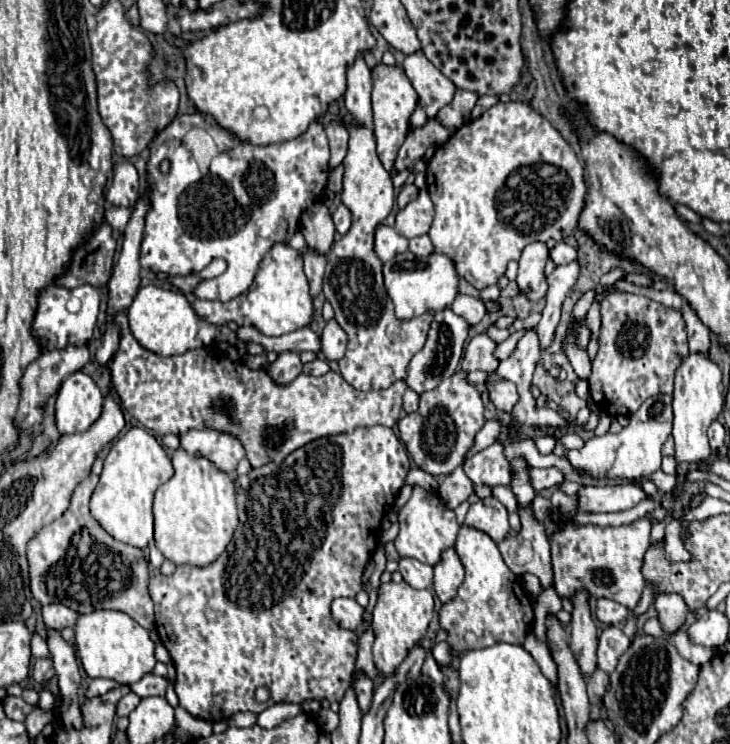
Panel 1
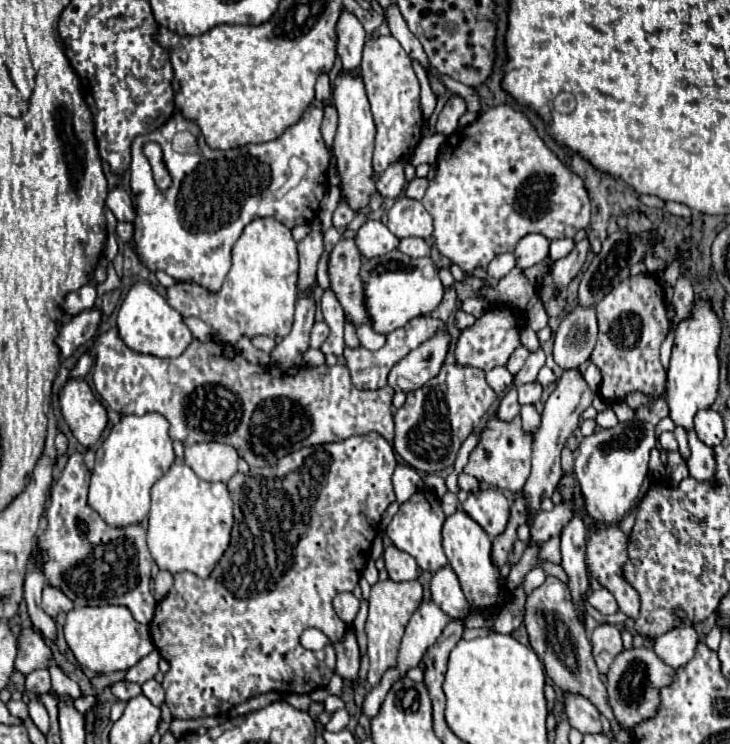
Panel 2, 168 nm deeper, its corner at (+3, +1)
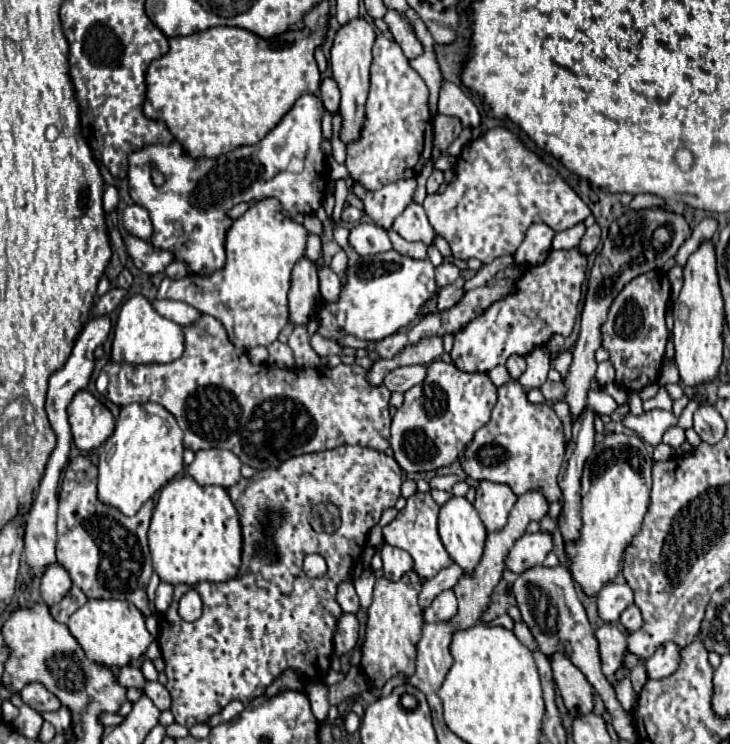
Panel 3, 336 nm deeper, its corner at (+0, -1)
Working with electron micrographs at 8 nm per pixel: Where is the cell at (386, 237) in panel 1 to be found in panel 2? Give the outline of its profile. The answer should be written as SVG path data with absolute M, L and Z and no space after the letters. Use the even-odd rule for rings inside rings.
M368 220L356 234L358 250L364 258L376 258L398 248L400 240L382 222Z

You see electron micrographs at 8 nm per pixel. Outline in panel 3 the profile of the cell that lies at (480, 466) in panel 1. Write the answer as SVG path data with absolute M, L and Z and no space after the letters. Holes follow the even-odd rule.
M511 380L497 388L497 404L493 408L491 422L477 430L465 448L461 468L473 480L509 484L517 496L531 490L541 490L545 500L551 504L561 498L557 474L563 454L565 434L555 410L547 404L531 404L525 388L517 380Z

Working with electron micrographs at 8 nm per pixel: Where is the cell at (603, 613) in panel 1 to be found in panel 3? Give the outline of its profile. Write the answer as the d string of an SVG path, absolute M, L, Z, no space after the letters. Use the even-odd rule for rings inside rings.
M611 582L599 592L597 602L599 602L599 616L605 622L615 624L621 612L633 604L633 590L627 584Z

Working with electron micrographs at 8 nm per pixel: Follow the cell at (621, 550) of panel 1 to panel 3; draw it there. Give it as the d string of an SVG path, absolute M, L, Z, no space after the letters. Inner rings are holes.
M635 604L629 606L629 608L621 614L621 624L625 626L627 632L635 632L635 630L641 628L643 620L641 620L641 612L639 612L639 608L637 608Z

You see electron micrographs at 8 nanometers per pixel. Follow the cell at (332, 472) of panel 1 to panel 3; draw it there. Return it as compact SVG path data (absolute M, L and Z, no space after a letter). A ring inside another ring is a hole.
M339 446L339 448L333 448L333 450L325 450L325 452L317 452L317 454L303 454L303 456L295 456L295 458L289 458L285 460L281 466L277 468L267 468L267 470L257 470L253 478L241 478L237 484L233 484L227 492L229 492L229 498L231 502L235 504L237 512L239 512L239 520L241 520L241 528L243 528L243 564L237 572L235 578L227 580L227 582L219 582L219 584L213 584L213 582L201 582L197 586L187 586L187 584L179 584L175 586L175 594L173 594L173 604L169 606L167 614L161 616L161 632L159 632L159 646L161 646L161 656L165 660L165 674L167 674L167 690L171 692L171 698L173 698L173 704L171 704L171 712L175 716L175 722L181 724L181 726L195 726L195 724L203 724L207 722L213 714L219 714L231 700L241 700L243 704L249 704L249 700L261 696L267 686L279 678L279 674L287 668L293 668L297 670L299 674L303 674L303 678L307 678L307 682L319 682L327 676L327 670L329 670L329 658L333 654L333 632L337 628L337 620L341 618L341 606L337 604L335 600L335 590L337 590L337 584L341 580L351 580L349 578L349 570L355 562L359 562L361 558L361 552L363 552L363 546L365 546L365 540L367 540L367 534L369 530L379 522L381 518L381 512L387 510L387 508L393 508L397 498L401 496L401 468L399 464L393 460L393 456L387 456L385 452L377 452L373 448L363 448L363 446ZM319 502L331 502L339 508L341 512L341 526L333 532L333 534L325 534L325 532L315 532L311 526L309 526L309 514L311 514L311 508ZM307 554L321 554L327 562L327 574L321 576L321 578L309 578L305 572L303 572L303 558ZM195 588L203 600L203 616L195 622L185 622L179 614L177 614L177 604L181 600L181 596Z

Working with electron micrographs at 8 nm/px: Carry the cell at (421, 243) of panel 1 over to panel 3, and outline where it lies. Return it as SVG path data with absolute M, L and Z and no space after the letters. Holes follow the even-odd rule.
M389 230L389 238L393 244L393 250L397 250L399 254L409 256L409 258L417 258L417 260L427 258L427 246L423 242L407 242L401 236L397 236L395 230Z

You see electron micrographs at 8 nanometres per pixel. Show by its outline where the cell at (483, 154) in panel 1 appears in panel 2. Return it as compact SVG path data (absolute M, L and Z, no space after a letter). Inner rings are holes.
M500 104L500 106L488 108L488 110L482 112L472 124L468 124L468 126L464 126L464 128L458 128L454 134L450 134L450 136L446 138L446 142L442 144L442 148L440 148L440 152L438 152L436 176L434 176L434 180L430 180L428 190L426 190L424 198L422 198L422 204L426 206L426 210L428 210L428 212L432 214L432 218L434 218L434 234L432 234L432 238L434 238L434 244L436 244L438 252L440 252L442 256L446 256L450 262L458 264L458 266L464 270L464 274L468 274L468 276L472 276L476 268L484 268L484 270L486 270L488 264L490 264L496 256L500 256L500 254L504 254L504 252L514 252L514 246L518 244L518 240L524 238L524 236L528 236L528 234L542 234L542 236L546 236L548 240L574 238L576 232L578 232L578 230L584 230L584 228L588 226L588 222L590 222L590 198L588 198L588 192L586 192L586 188L584 188L584 180L582 180L578 174L574 174L570 168L566 168L566 166L558 160L558 156L556 156L556 154L544 144L544 140L538 136L536 128L534 128L534 124L528 120L528 116L526 116L522 110L516 110L516 108L508 106L508 104Z

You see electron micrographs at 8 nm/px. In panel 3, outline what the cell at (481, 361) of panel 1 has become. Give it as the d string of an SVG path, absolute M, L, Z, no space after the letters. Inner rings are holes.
M579 248L551 250L545 262L523 268L521 278L515 282L515 292L493 302L481 316L455 334L453 364L463 372L489 372L505 364L511 354L525 356L535 348L547 346L553 334L567 338L575 326L585 272L587 256Z

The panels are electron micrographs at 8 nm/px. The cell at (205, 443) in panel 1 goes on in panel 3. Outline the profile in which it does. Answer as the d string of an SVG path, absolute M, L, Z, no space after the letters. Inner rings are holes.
M219 448L195 452L195 460L187 466L187 474L201 486L223 486L229 488L241 478L241 460Z

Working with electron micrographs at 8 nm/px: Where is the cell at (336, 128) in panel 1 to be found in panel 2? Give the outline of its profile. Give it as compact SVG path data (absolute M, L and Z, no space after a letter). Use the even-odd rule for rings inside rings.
M326 102L324 120L322 120L322 138L324 138L324 144L330 152L332 152L332 140L336 136L336 128L338 128L338 114L334 110L334 104Z

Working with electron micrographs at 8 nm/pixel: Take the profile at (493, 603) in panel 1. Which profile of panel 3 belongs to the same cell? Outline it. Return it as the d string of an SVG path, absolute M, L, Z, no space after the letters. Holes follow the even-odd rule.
M451 496L439 510L439 536L449 556L465 568L465 574L473 572L485 546L485 526L467 498Z

